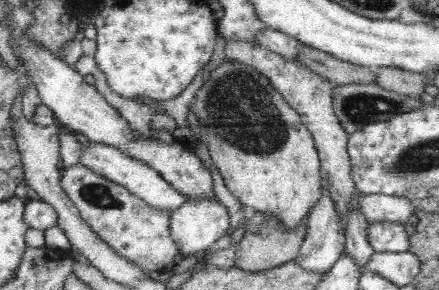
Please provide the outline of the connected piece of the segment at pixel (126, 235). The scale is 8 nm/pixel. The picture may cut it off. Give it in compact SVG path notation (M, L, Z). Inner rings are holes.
M81 163L64 168L61 184L66 195L79 210L82 220L88 222L94 232L116 250L120 257L124 256L144 267L148 274L171 268L175 256L179 253L170 237L172 211L147 206L126 188L103 178L103 175L94 173Z

